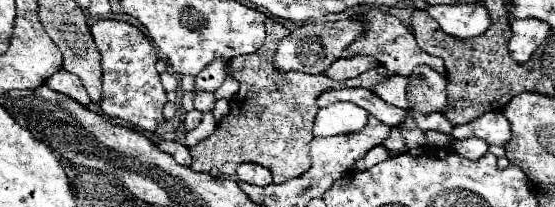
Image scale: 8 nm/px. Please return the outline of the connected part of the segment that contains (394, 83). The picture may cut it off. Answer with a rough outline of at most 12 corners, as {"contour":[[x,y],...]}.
{"contour":[[393,76],[375,92],[387,104],[409,108],[407,78]]}

